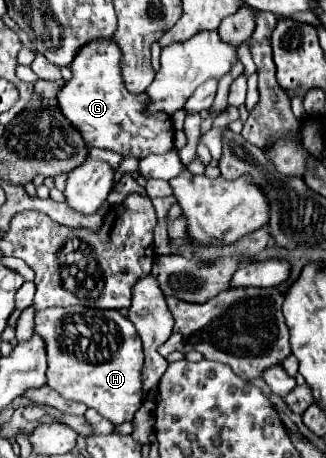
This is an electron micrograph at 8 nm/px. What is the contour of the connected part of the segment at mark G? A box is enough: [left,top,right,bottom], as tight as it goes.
[57,38,175,158]

